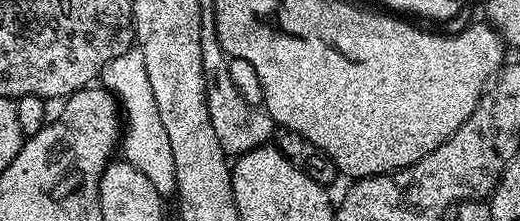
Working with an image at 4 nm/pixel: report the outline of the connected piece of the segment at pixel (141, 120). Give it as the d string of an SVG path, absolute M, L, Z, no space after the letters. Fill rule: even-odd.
M132 45L125 53L121 53L121 57L113 57L113 61L105 65L101 83L118 99L121 108L122 158L141 173L145 173L145 177L153 181L153 189L157 189L159 195L174 196L173 149L169 146L165 125L161 125L161 113L157 113L157 100L153 97L153 88L149 86L149 72L145 70L145 57L138 46Z

